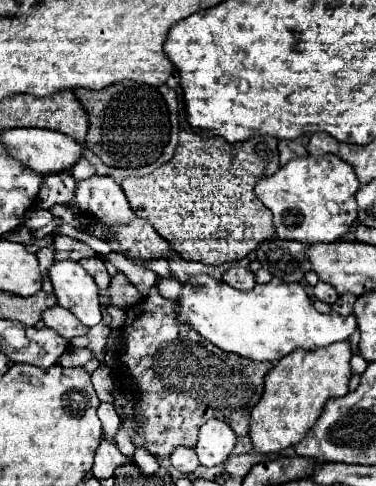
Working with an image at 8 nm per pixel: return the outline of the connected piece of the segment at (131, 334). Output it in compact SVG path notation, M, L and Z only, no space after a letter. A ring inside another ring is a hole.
M151 287L147 297L143 297L137 305L129 307L121 331L125 335L125 347L119 353L119 369L115 375L121 391L133 389L137 395L133 415L123 421L123 429L129 433L137 449L145 447L157 457L169 457L171 451L179 445L195 447L199 427L213 417L225 419L239 437L245 437L249 433L249 413L263 393L263 377L273 367L271 363L247 361L243 357L223 353L209 341L203 341L203 337L199 337L199 333L191 329L191 325L179 321L175 303L161 297L157 287Z

